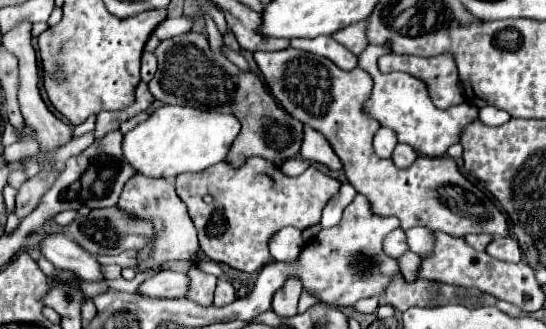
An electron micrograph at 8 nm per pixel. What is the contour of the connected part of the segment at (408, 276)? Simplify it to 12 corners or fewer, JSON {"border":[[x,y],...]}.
{"border":[[407,250],[397,258],[401,274],[413,282],[419,256]]}

